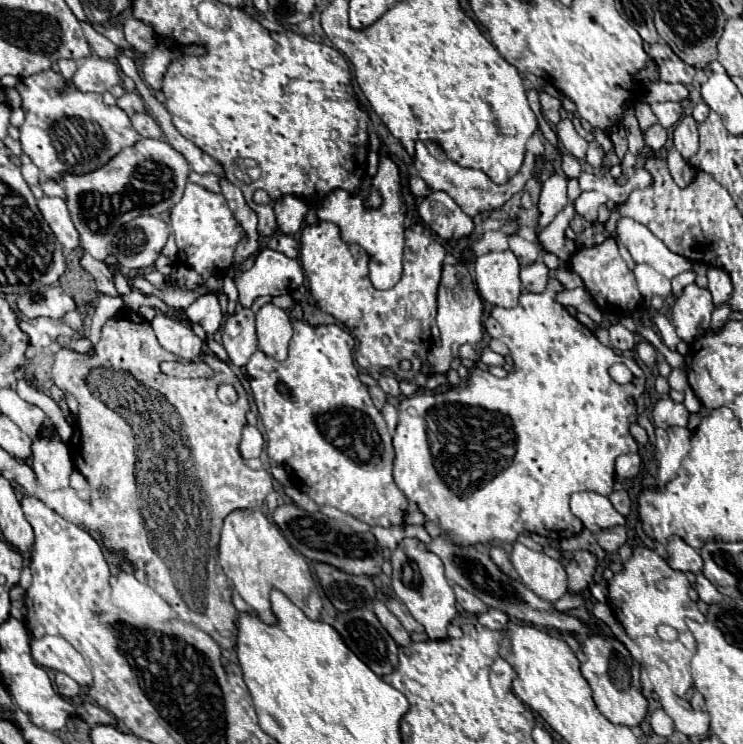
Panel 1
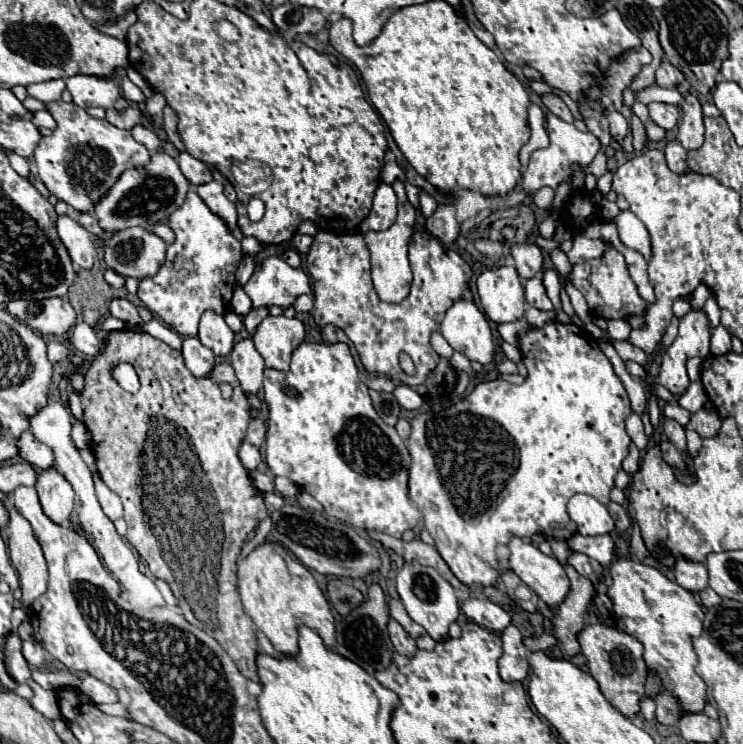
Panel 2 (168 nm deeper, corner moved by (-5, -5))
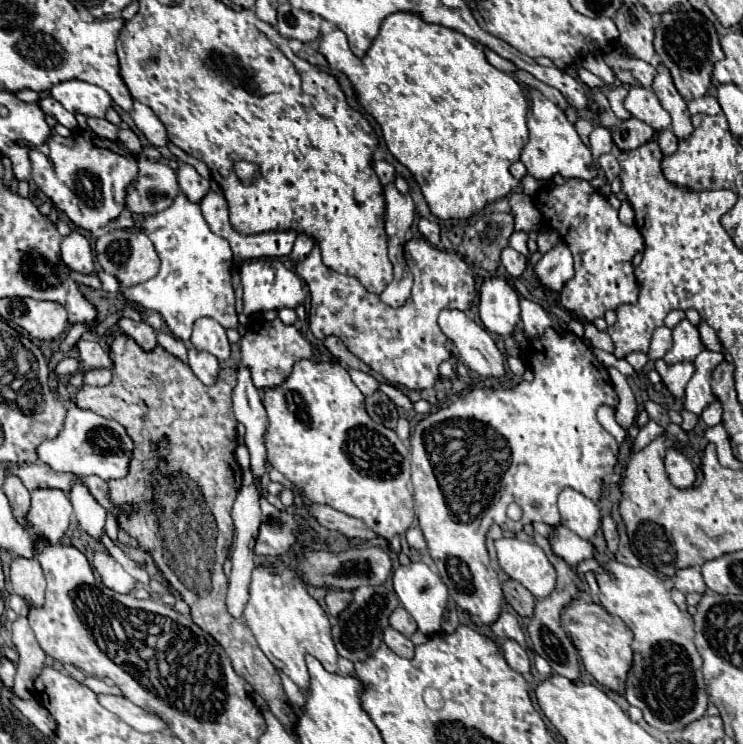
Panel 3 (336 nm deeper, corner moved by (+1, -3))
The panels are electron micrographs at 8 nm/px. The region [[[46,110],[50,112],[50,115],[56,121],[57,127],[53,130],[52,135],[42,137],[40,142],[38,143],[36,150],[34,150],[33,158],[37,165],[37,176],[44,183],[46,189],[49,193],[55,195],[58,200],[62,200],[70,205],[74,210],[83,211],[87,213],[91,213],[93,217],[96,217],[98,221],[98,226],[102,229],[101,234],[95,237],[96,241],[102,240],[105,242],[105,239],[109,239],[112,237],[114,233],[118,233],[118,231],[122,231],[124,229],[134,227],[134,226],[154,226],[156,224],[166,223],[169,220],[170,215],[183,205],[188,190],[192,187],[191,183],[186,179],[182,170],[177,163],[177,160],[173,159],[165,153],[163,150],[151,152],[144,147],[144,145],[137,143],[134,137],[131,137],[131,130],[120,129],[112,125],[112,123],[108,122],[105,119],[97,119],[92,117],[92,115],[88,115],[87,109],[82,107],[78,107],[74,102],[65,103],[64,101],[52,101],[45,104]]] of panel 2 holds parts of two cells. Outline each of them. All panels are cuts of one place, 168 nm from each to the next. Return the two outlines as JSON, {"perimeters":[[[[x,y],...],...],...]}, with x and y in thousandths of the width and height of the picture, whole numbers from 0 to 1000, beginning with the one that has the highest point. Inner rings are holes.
{"perimeters":[[[[70,136],[61,140],[62,148],[75,163],[77,171],[70,181],[57,184],[46,202],[44,212],[50,222],[50,237],[59,246],[66,259],[94,276],[100,282],[125,285],[132,269],[143,263],[148,251],[170,227],[198,222],[203,214],[203,203],[184,192],[176,184],[176,175],[162,173],[141,160],[131,160],[118,155],[117,147],[105,144],[100,137]]],[[[219,202],[203,204],[203,214],[198,222],[164,231],[143,263],[127,276],[122,289],[129,292],[132,304],[137,308],[136,315],[128,319],[129,324],[141,325],[141,321],[147,321],[153,313],[175,305],[223,300],[229,289],[246,276],[257,251],[238,215]]]]}

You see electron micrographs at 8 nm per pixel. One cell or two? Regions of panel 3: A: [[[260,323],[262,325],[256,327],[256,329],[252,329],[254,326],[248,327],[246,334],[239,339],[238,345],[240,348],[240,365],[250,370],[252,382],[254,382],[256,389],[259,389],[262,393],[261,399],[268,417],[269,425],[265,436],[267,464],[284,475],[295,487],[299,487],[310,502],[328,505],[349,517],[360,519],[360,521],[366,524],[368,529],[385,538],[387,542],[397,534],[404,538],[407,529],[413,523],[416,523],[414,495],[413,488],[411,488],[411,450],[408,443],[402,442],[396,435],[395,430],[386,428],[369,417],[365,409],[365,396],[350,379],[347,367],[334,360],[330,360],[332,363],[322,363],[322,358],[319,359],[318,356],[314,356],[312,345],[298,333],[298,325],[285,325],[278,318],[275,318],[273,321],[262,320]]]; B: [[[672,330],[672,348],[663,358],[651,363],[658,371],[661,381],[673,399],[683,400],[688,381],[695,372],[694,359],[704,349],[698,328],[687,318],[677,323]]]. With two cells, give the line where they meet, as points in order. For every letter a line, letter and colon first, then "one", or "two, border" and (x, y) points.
A: two, border (318, 358), (316, 361), (298, 360), (281, 383), (267, 387), (262, 392)
B: two, border (663, 357), (667, 363), (692, 362)

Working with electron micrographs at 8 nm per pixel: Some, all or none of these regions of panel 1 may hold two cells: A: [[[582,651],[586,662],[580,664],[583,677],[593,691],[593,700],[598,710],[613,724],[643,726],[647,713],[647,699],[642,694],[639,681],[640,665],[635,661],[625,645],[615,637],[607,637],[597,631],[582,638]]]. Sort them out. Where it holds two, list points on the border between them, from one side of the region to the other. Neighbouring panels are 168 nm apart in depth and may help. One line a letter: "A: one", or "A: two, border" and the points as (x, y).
A: one

